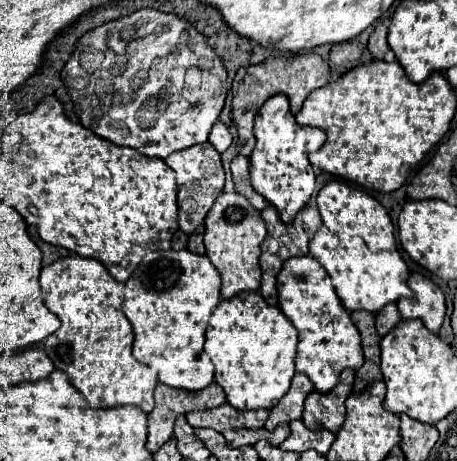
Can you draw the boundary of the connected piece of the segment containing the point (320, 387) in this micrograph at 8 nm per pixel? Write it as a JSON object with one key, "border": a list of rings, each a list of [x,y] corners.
{"border":[[[288,258],[278,274],[278,306],[286,318],[298,330],[298,352],[296,352],[296,372],[304,372],[318,392],[330,392],[338,384],[338,376],[344,368],[358,370],[364,364],[360,332],[350,320],[348,310],[344,310],[338,300],[334,286],[326,270],[312,258]]]}

